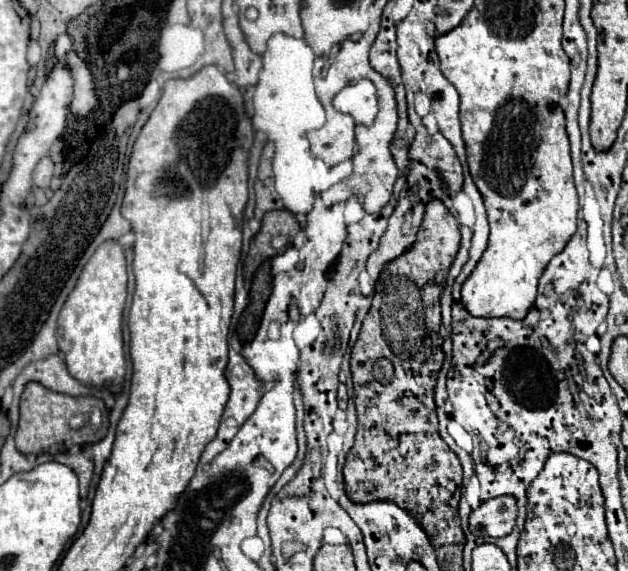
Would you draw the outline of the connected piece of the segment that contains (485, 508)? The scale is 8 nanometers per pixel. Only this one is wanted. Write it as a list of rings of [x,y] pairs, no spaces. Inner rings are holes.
[[[502,495],[484,501],[470,515],[470,531],[478,537],[504,537],[512,531],[516,521],[516,501]]]

